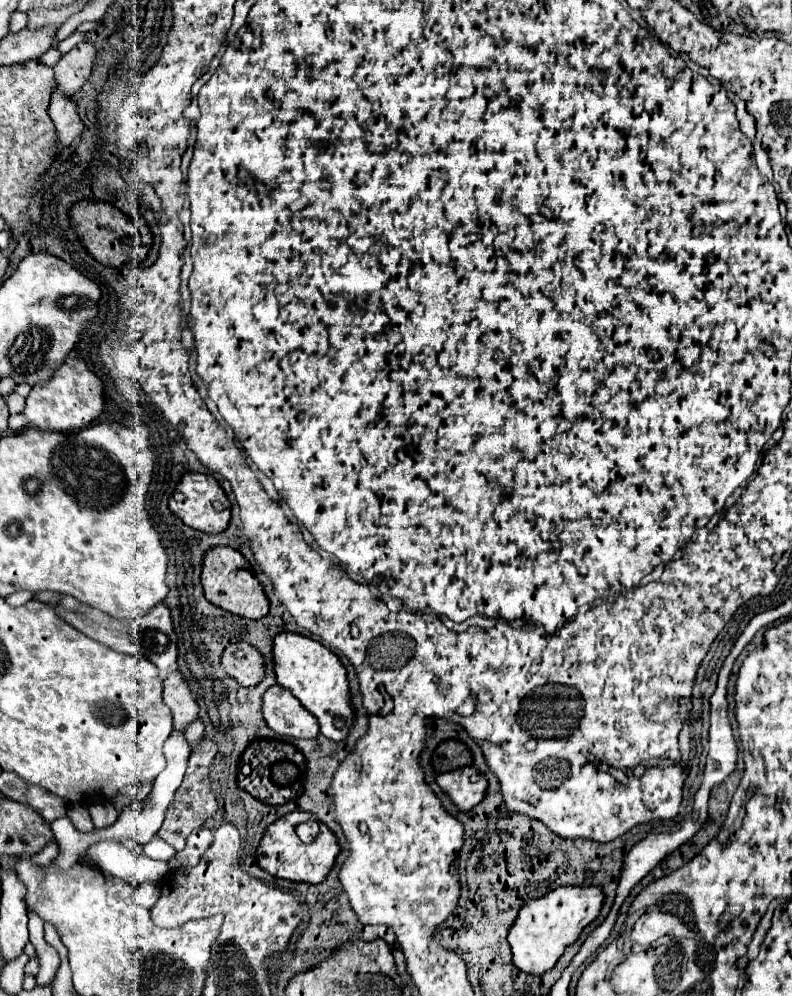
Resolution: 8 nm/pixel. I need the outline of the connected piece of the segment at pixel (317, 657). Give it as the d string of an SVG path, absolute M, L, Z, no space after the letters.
M279 632L273 638L273 668L277 684L289 688L293 696L319 720L321 734L343 740L353 722L353 708L347 690L347 674L339 658L321 642L295 632Z

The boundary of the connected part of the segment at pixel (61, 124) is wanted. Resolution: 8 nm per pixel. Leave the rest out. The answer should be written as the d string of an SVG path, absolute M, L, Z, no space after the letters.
M55 90L53 96L51 96L49 116L51 116L51 120L53 120L55 128L57 128L55 152L69 148L81 136L81 130L83 130L83 122L77 116L75 102L71 102L59 90Z

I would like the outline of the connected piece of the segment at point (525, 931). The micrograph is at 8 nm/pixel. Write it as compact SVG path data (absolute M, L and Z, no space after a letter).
M559 886L539 898L533 898L531 904L525 902L507 934L507 942L513 952L513 964L521 972L535 976L551 970L563 950L573 944L583 928L599 916L601 904L603 892L597 886Z

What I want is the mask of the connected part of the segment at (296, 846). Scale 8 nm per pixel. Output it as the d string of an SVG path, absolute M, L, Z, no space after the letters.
M289 812L281 816L281 820L275 820L263 834L259 848L257 848L257 864L269 872L271 876L277 878L287 878L293 882L309 882L309 884L319 884L325 880L327 872L331 870L337 854L339 854L339 844L335 834L319 822L319 834L313 842L303 842L297 834L297 826L301 822L307 822L311 818L309 812Z

